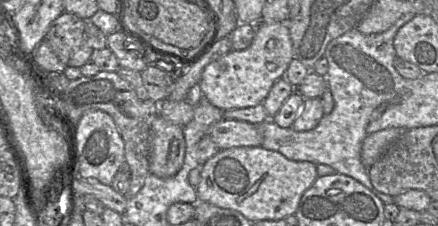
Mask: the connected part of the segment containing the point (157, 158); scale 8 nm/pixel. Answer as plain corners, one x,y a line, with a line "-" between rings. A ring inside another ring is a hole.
160,115
150,130
149,172
159,178
172,177
182,168
185,156
183,127

